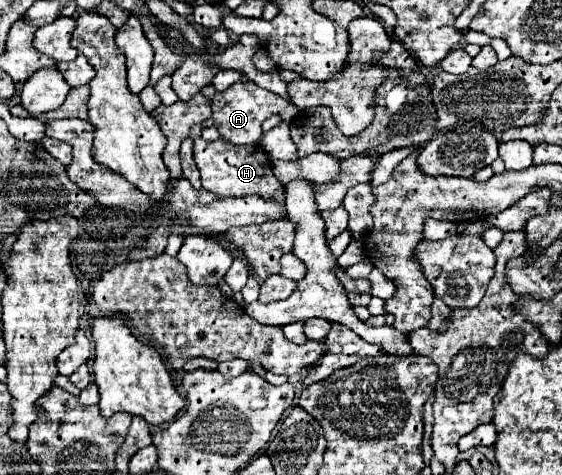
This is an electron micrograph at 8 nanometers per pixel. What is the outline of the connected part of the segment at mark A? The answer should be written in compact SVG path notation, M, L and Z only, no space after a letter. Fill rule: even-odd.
M237 81L231 87L227 87L221 93L215 93L213 97L213 121L215 127L221 135L221 139L233 143L233 145L259 145L261 143L261 125L267 117L279 113L283 117L283 121L291 121L297 115L297 107L293 107L289 101L285 101L283 97L261 89L259 85L255 85L253 81Z

